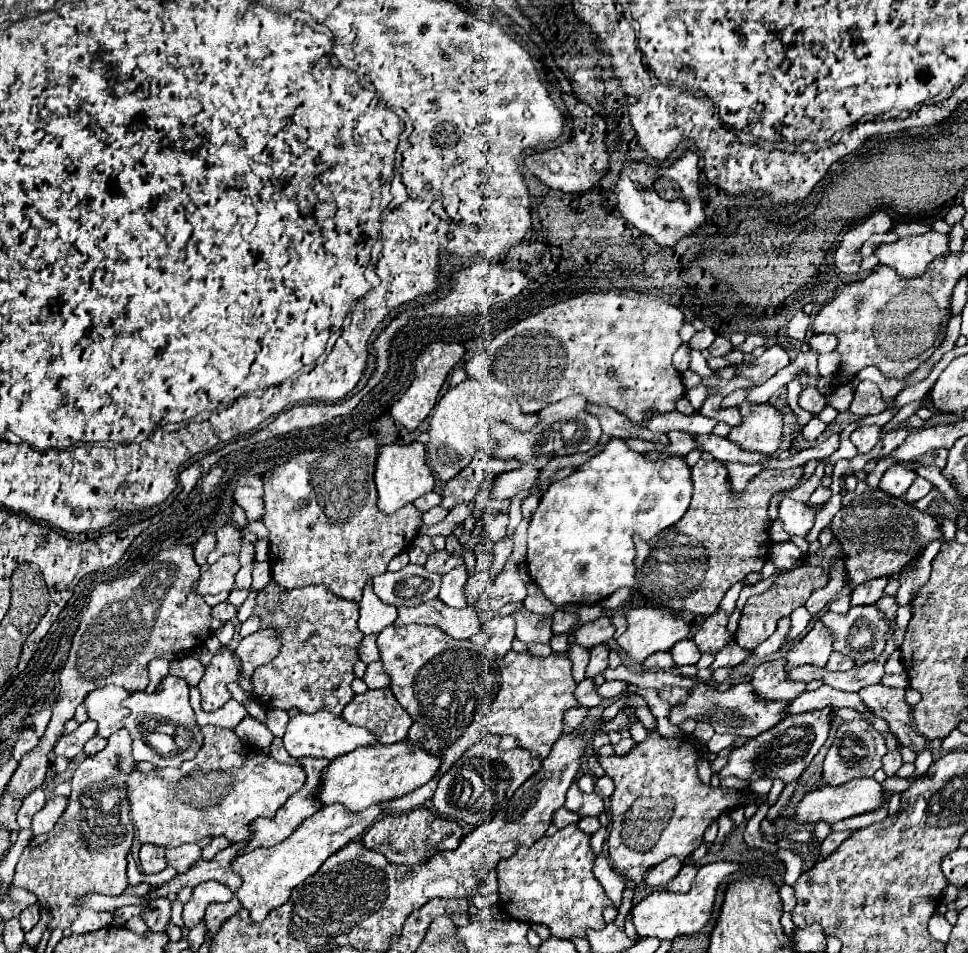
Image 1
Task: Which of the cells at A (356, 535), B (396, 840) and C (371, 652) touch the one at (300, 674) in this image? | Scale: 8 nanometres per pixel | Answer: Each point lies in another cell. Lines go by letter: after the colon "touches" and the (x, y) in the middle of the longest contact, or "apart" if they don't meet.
A: touches (314, 585)
B: apart
C: touches (358, 648)

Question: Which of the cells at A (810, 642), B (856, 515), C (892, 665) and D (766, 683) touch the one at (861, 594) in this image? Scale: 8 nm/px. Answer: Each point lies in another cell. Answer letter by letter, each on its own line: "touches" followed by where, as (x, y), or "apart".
A: apart
B: touches (871, 579)
C: apart
D: apart

